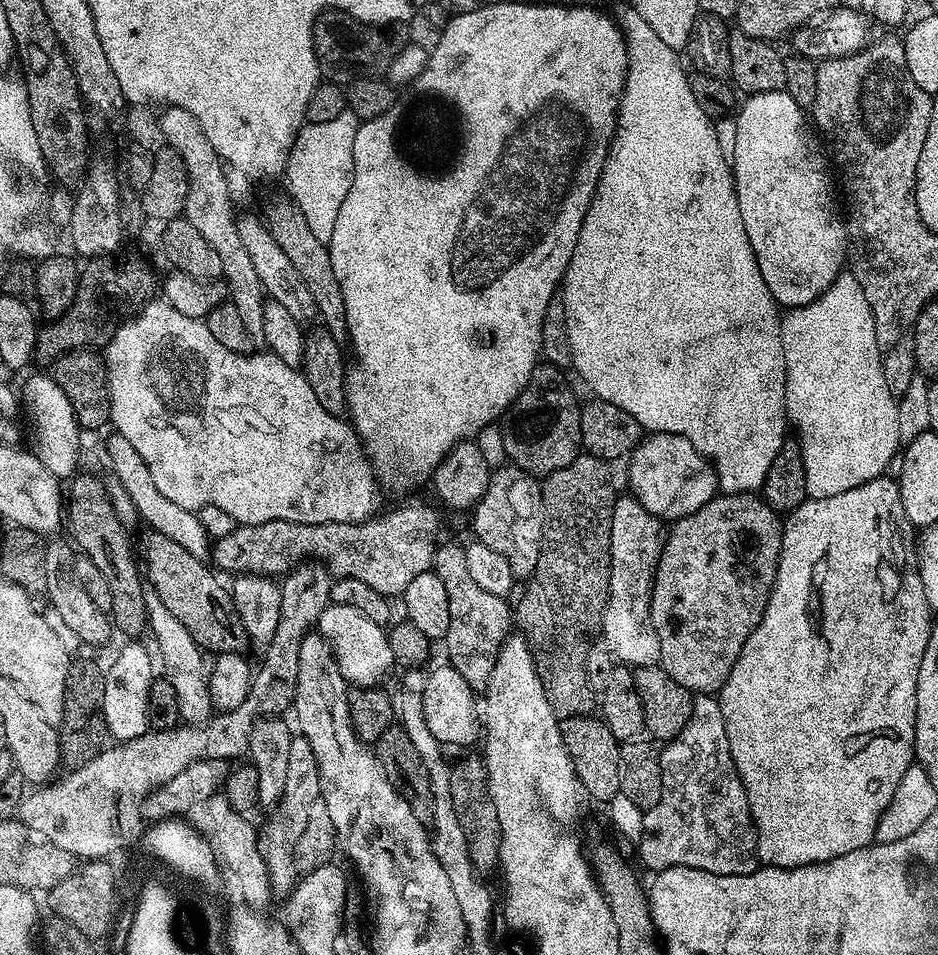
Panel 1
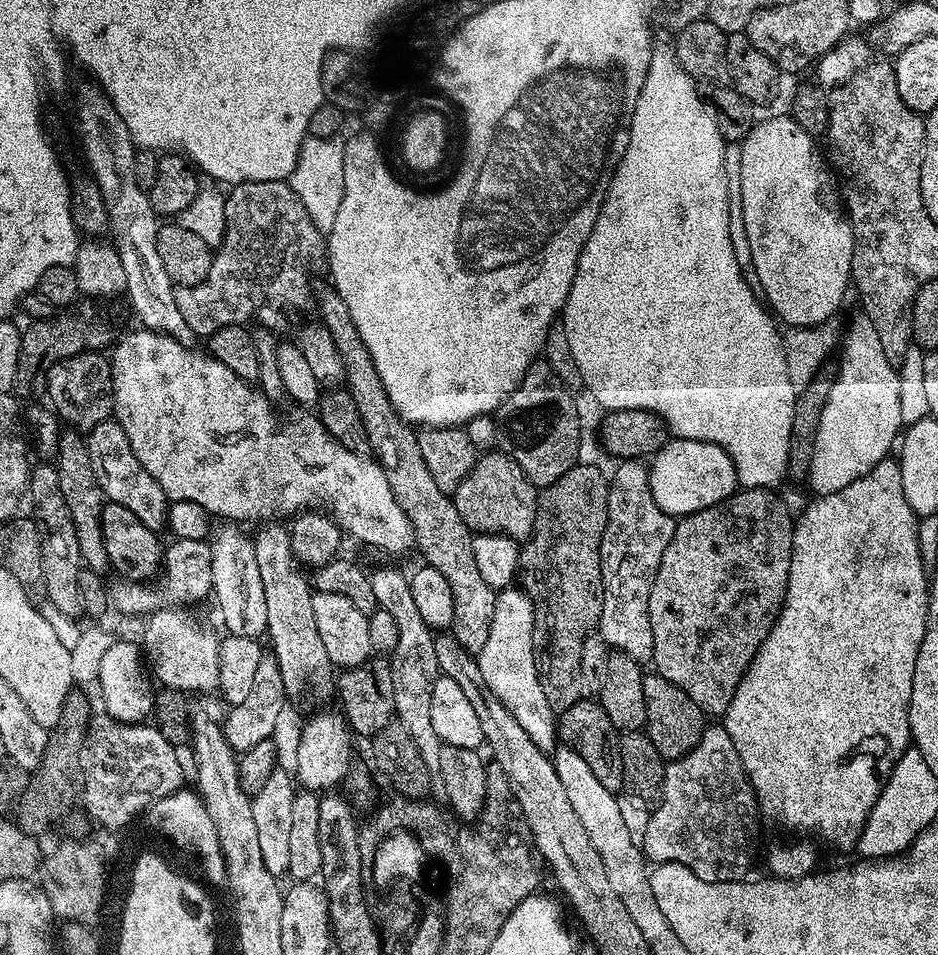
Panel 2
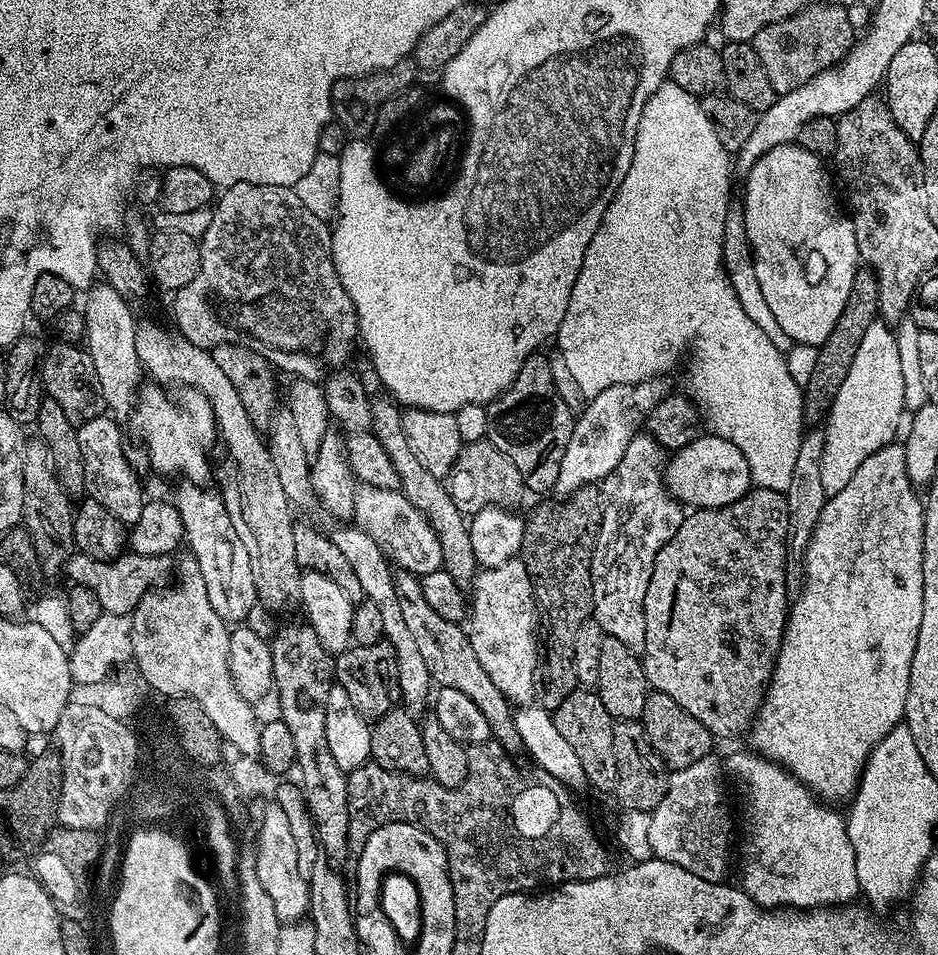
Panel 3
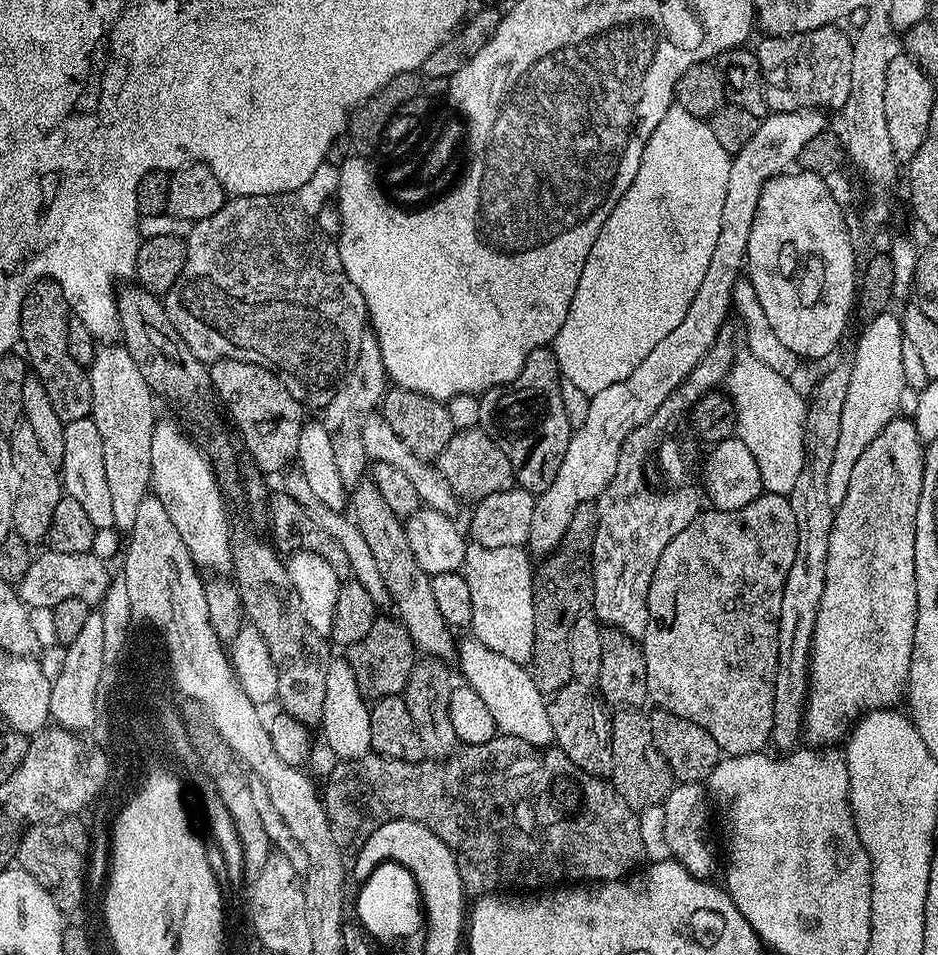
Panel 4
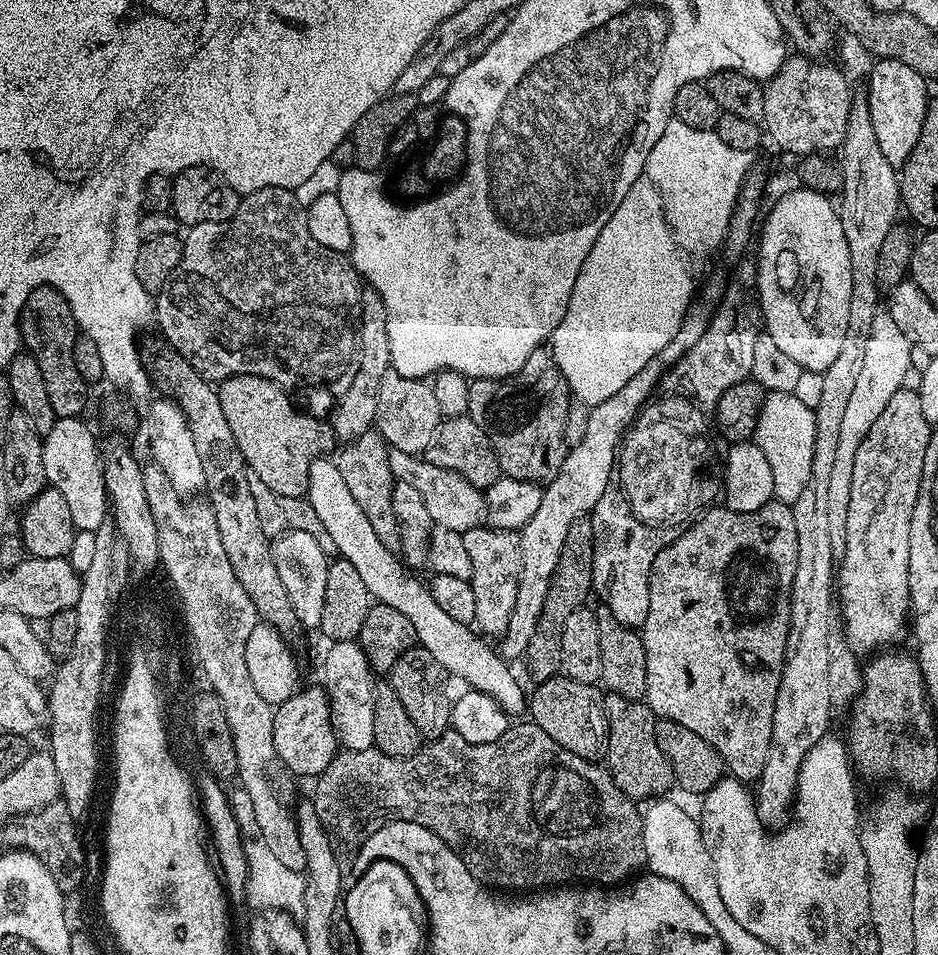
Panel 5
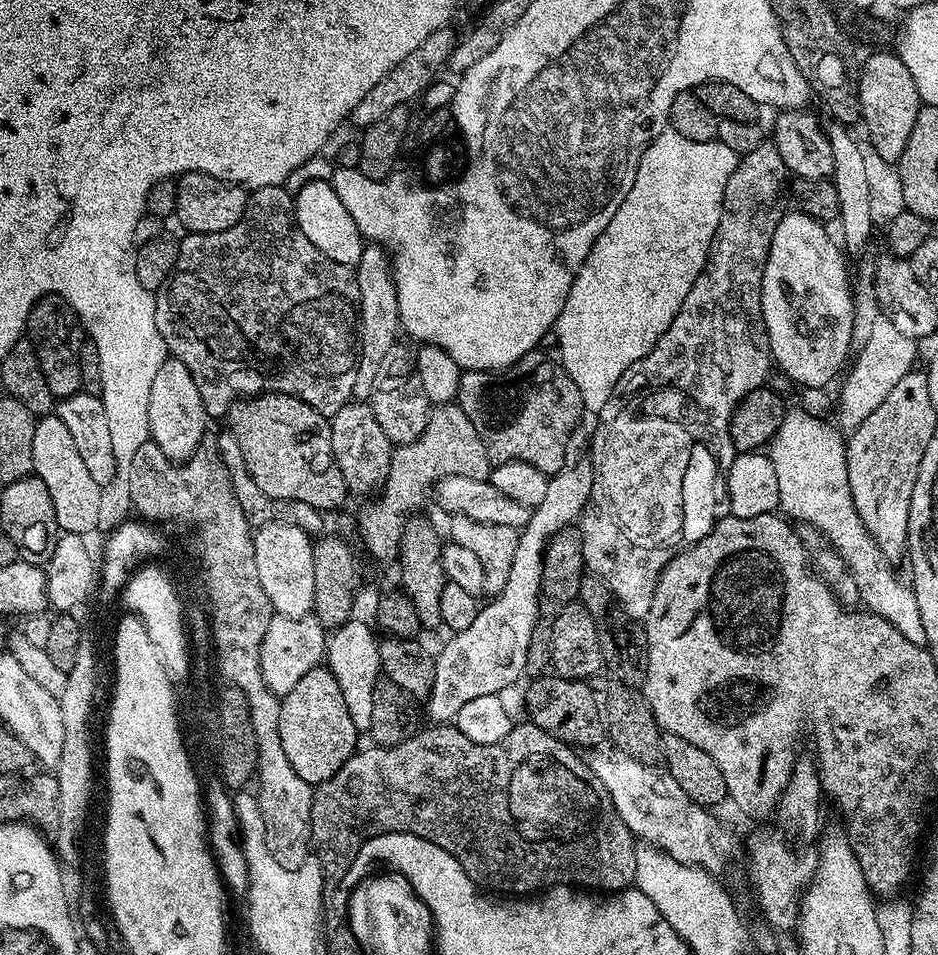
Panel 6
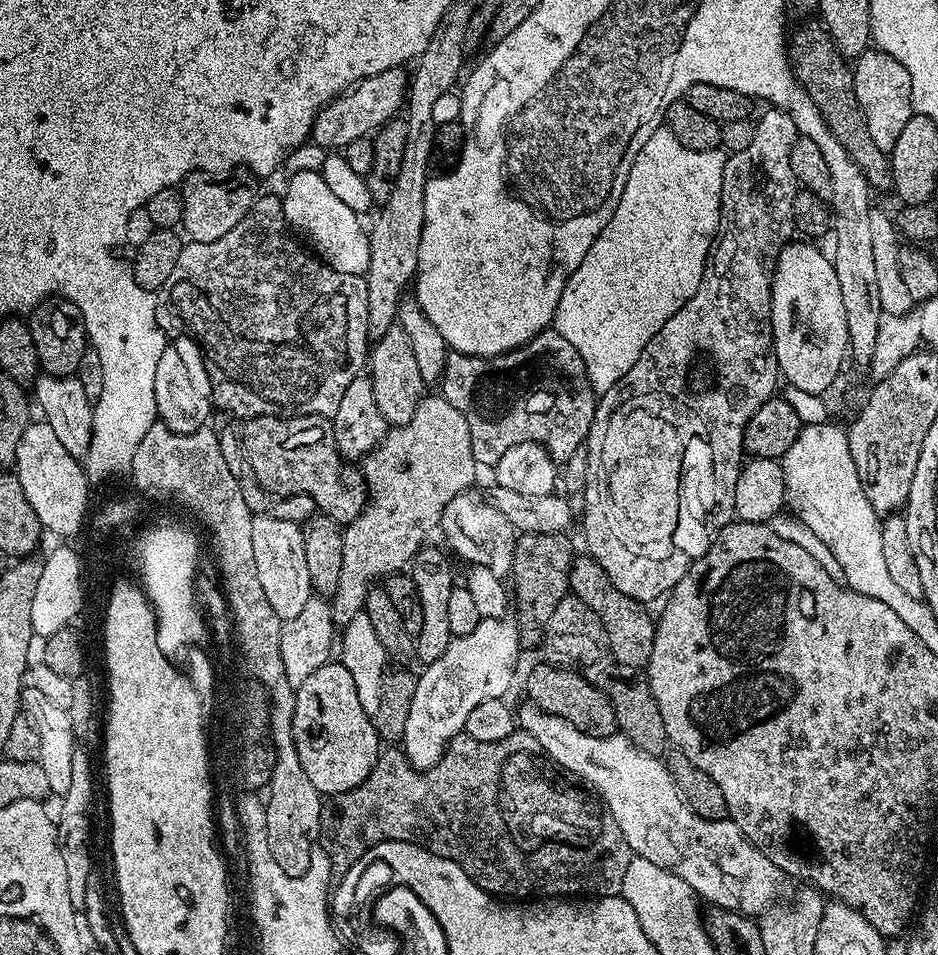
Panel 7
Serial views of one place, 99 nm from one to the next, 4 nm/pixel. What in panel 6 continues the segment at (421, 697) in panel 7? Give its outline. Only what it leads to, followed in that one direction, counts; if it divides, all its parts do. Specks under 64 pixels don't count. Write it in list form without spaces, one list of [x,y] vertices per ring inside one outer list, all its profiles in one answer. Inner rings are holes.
[[[583,462],[573,468],[565,468],[549,479],[546,495],[531,509],[529,522],[519,529],[518,550],[514,550],[514,562],[510,565],[510,578],[500,593],[493,595],[489,604],[480,609],[478,618],[467,629],[455,633],[452,641],[435,657],[434,682],[428,691],[429,721],[455,721],[458,710],[473,698],[482,694],[491,696],[503,693],[526,672],[526,658],[530,650],[530,638],[540,617],[540,587],[544,569],[544,550],[558,530],[579,521],[580,513],[588,504],[592,489],[591,463]]]

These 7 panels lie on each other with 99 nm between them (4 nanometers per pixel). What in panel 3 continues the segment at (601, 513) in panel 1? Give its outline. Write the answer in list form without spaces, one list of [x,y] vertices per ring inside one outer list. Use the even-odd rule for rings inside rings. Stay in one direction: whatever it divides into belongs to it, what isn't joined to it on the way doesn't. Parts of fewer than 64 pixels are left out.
[[[589,486],[579,488],[573,496],[556,503],[560,504],[540,504],[533,510],[532,517],[527,517],[518,557],[526,566],[526,574],[530,574],[532,590],[536,593],[538,628],[542,633],[542,659],[537,663],[534,674],[534,700],[539,707],[549,710],[559,704],[572,688],[572,654],[578,630],[592,616],[592,559],[602,526],[603,494],[599,487]]]

